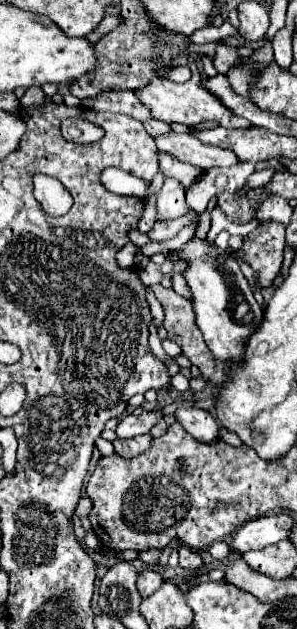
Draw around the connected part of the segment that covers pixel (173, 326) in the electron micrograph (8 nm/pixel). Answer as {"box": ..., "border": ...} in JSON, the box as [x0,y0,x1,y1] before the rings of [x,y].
{"box":[151,284,217,378],"border":[[[161,284],[151,286],[151,290],[155,292],[157,300],[163,306],[165,312],[163,326],[169,338],[181,346],[183,354],[201,370],[203,378],[209,378],[215,372],[217,362],[211,350],[207,348],[199,328],[195,326],[195,314],[191,310],[191,302],[179,296],[177,292],[163,288]]]}

